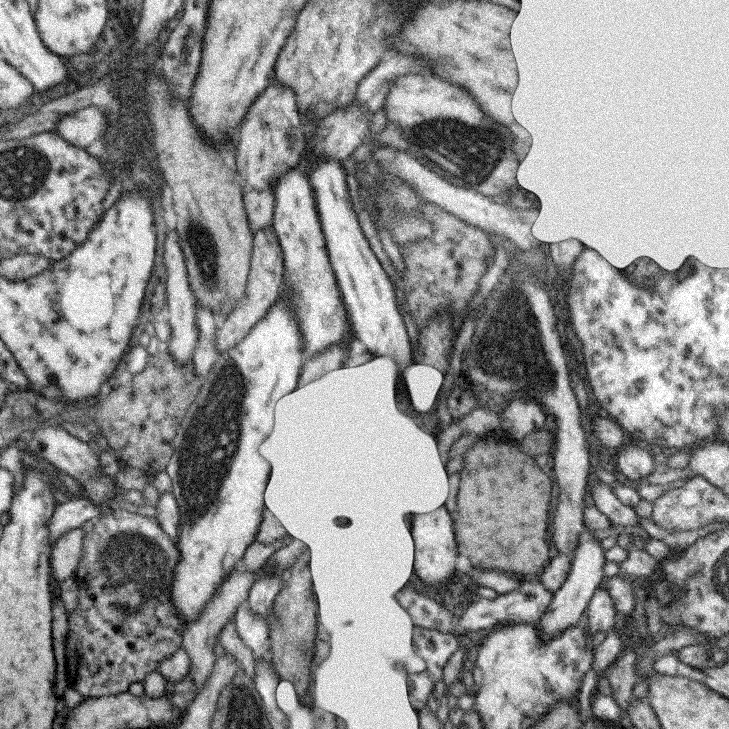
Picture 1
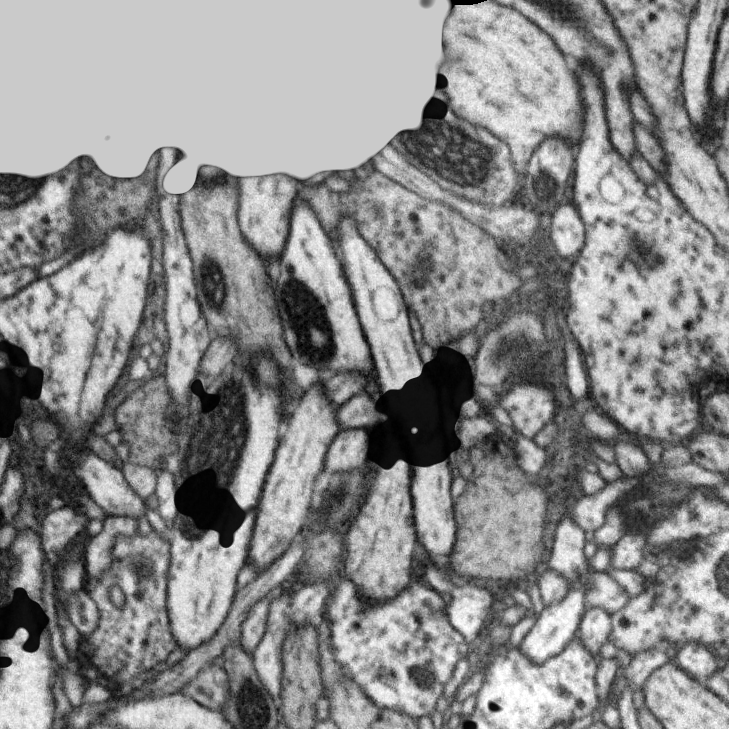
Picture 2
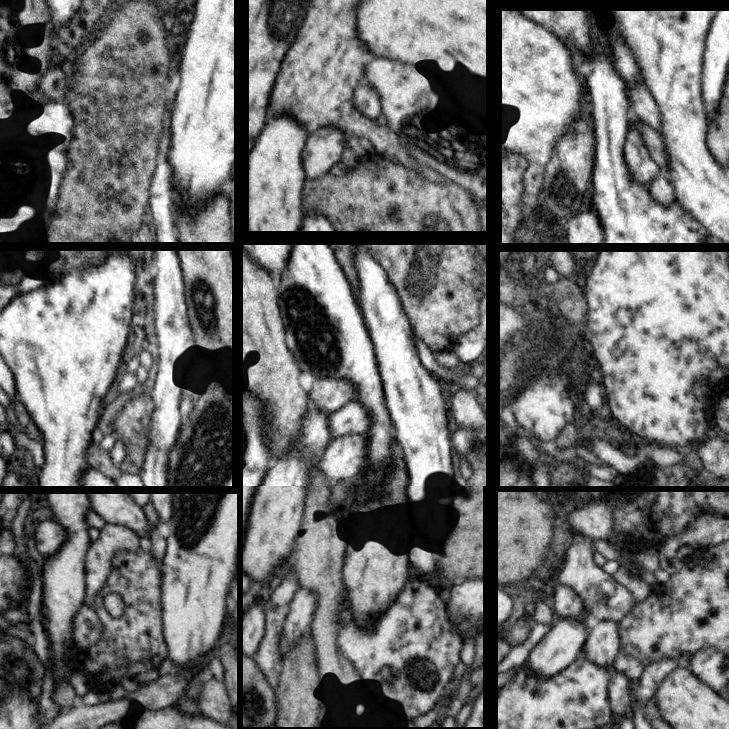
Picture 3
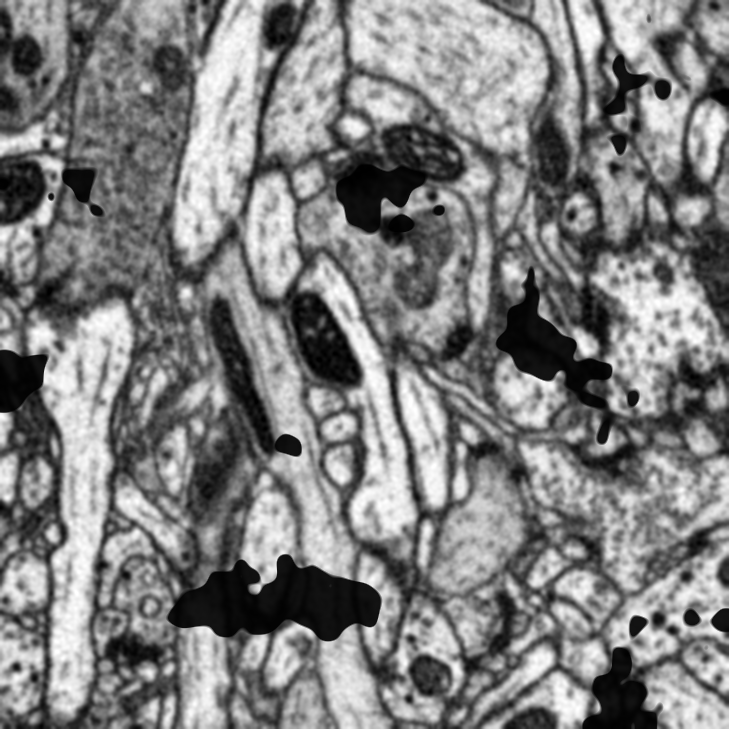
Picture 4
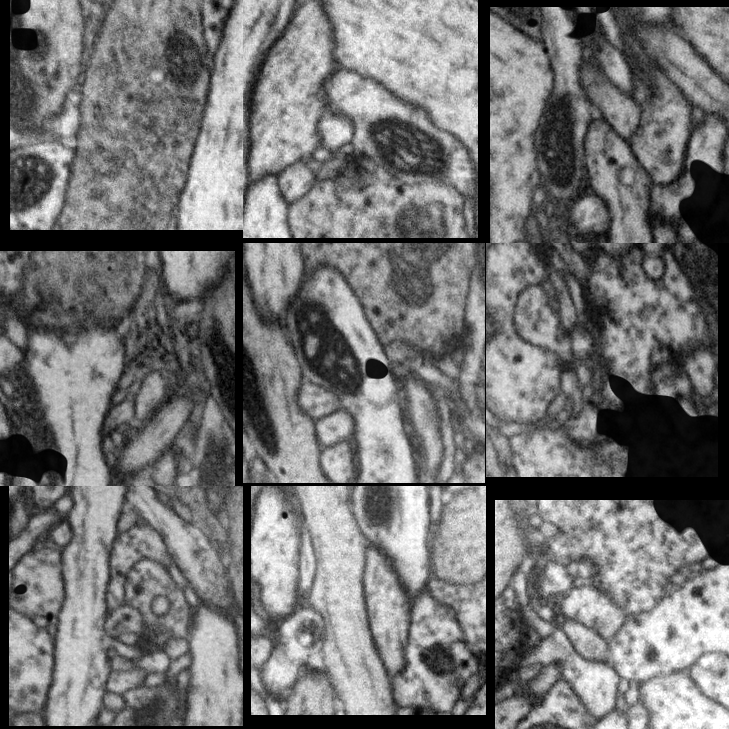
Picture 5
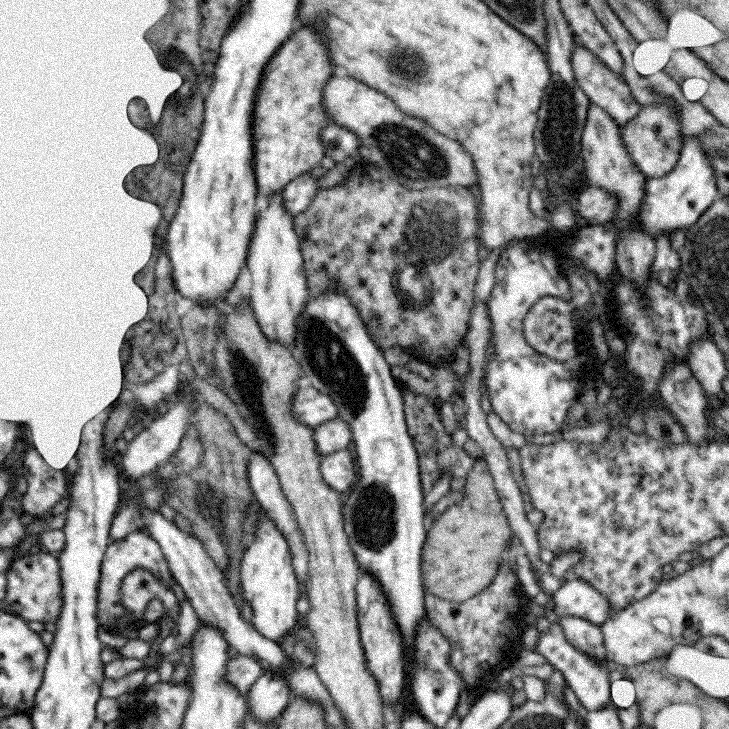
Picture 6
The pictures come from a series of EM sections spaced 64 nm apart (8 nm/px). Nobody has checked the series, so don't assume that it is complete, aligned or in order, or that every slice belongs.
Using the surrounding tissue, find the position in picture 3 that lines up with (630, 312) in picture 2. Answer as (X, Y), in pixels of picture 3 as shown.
(643, 320)

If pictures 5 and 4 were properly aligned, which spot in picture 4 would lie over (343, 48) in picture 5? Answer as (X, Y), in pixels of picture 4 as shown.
(351, 53)

